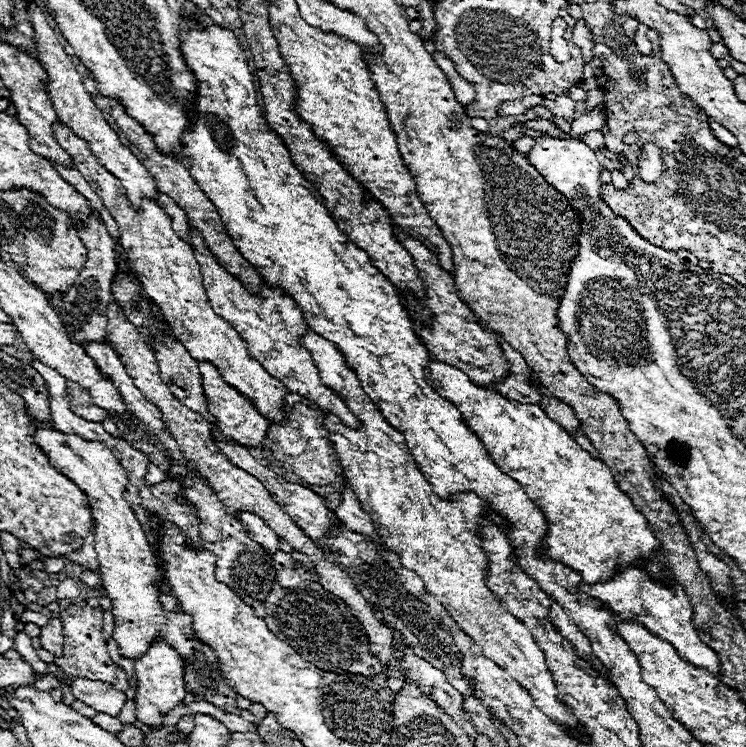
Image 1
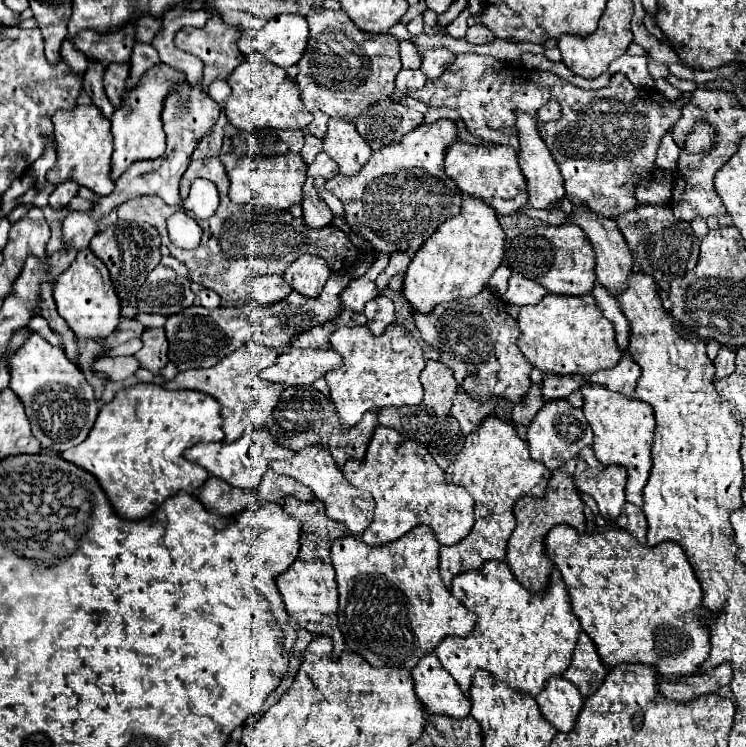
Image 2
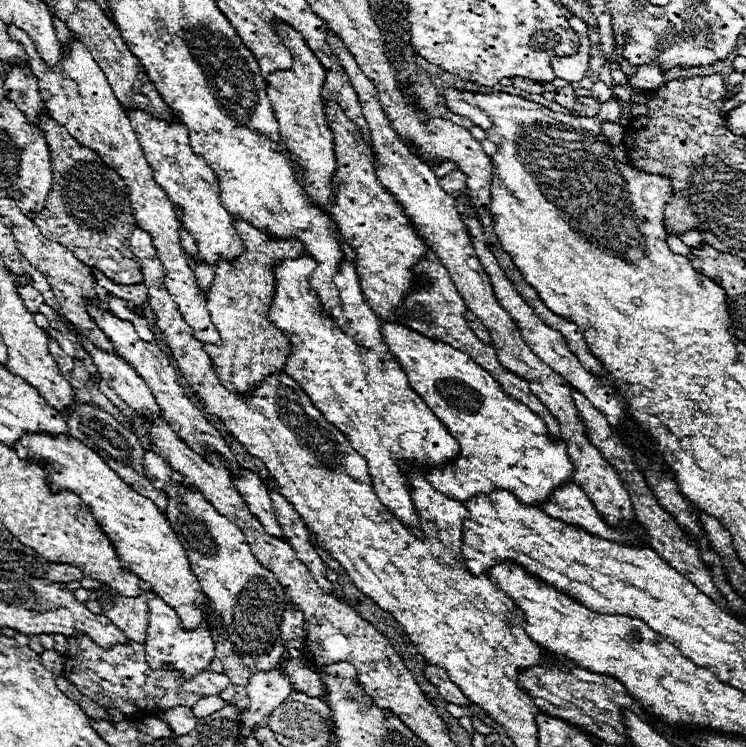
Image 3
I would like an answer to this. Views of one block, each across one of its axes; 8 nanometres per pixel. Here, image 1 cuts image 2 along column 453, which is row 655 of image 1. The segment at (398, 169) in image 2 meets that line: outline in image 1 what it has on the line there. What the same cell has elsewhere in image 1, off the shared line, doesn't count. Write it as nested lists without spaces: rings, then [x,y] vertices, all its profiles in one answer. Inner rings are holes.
[[[38,426],[34,440],[46,452],[50,462],[64,476],[74,480],[74,484],[78,484],[78,488],[82,488],[88,496],[88,504],[94,516],[94,548],[100,560],[102,586],[114,606],[110,610],[116,620],[112,638],[120,648],[120,656],[136,660],[144,652],[148,652],[148,646],[154,640],[166,640],[166,644],[174,646],[182,656],[182,660],[186,660],[186,668],[184,668],[186,690],[194,692],[196,696],[200,696],[204,702],[212,706],[218,706],[226,712],[234,712],[240,716],[242,710],[236,706],[238,694],[222,678],[216,652],[196,638],[192,628],[194,626],[192,616],[184,612],[166,612],[160,604],[162,578],[158,574],[154,556],[150,552],[150,544],[146,540],[144,528],[136,520],[134,510],[124,498],[128,478],[126,478],[126,470],[114,458],[112,450],[108,450],[100,442],[88,442],[76,434],[62,434],[58,430],[44,428],[44,426]]]

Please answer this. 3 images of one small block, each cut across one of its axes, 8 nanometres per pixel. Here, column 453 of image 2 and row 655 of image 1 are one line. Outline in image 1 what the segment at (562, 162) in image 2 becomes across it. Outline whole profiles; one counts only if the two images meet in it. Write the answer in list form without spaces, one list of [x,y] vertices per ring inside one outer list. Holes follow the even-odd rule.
[[[80,602],[68,606],[62,612],[60,622],[64,626],[64,656],[56,660],[56,666],[60,666],[66,676],[84,676],[90,680],[102,680],[112,688],[126,692],[130,688],[128,676],[120,666],[116,666],[110,660],[106,650],[106,640],[102,638],[102,612],[88,606],[86,602]]]

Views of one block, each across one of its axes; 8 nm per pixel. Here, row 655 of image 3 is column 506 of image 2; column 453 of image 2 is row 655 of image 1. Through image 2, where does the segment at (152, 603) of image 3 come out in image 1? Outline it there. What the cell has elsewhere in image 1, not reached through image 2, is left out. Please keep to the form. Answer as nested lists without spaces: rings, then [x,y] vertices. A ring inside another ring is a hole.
[[[158,640],[150,646],[150,650],[142,658],[138,658],[134,662],[134,676],[138,680],[136,696],[134,696],[134,700],[136,700],[136,718],[140,722],[144,722],[146,726],[160,728],[162,718],[174,706],[182,704],[182,700],[186,696],[186,688],[184,688],[184,680],[182,680],[182,658],[172,646]]]

